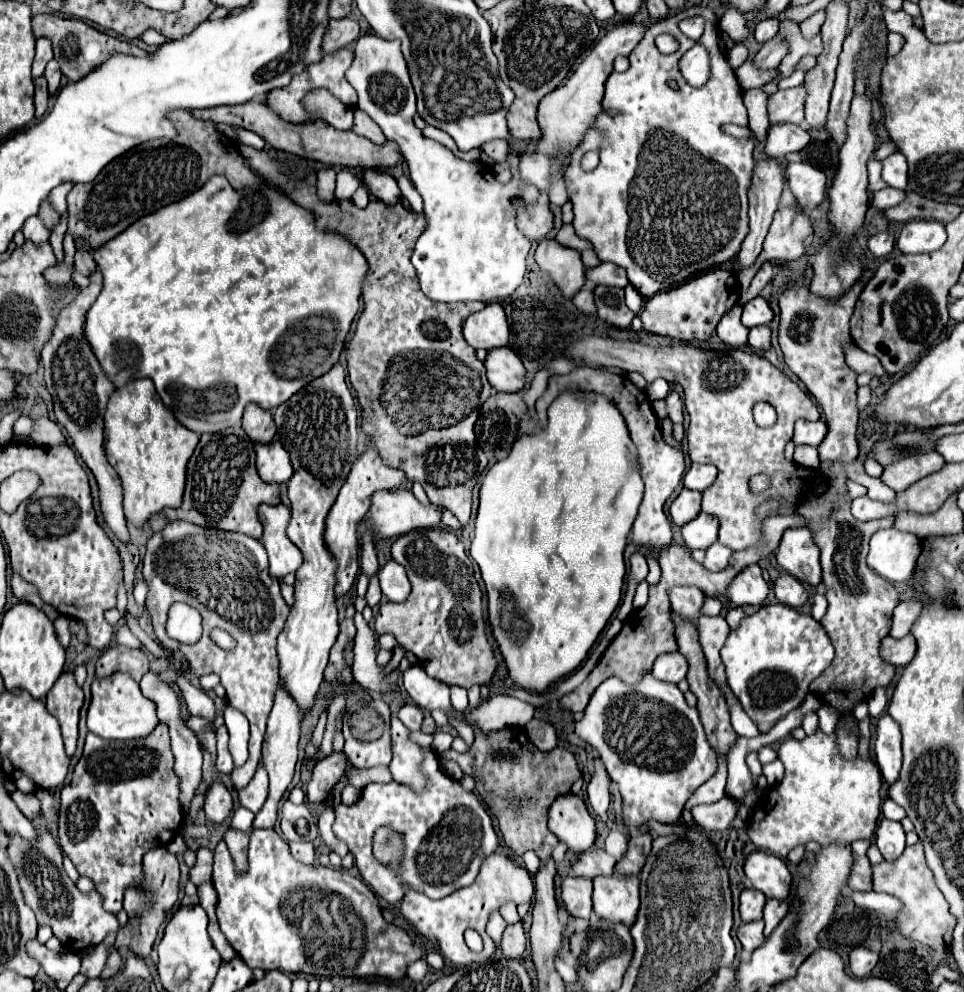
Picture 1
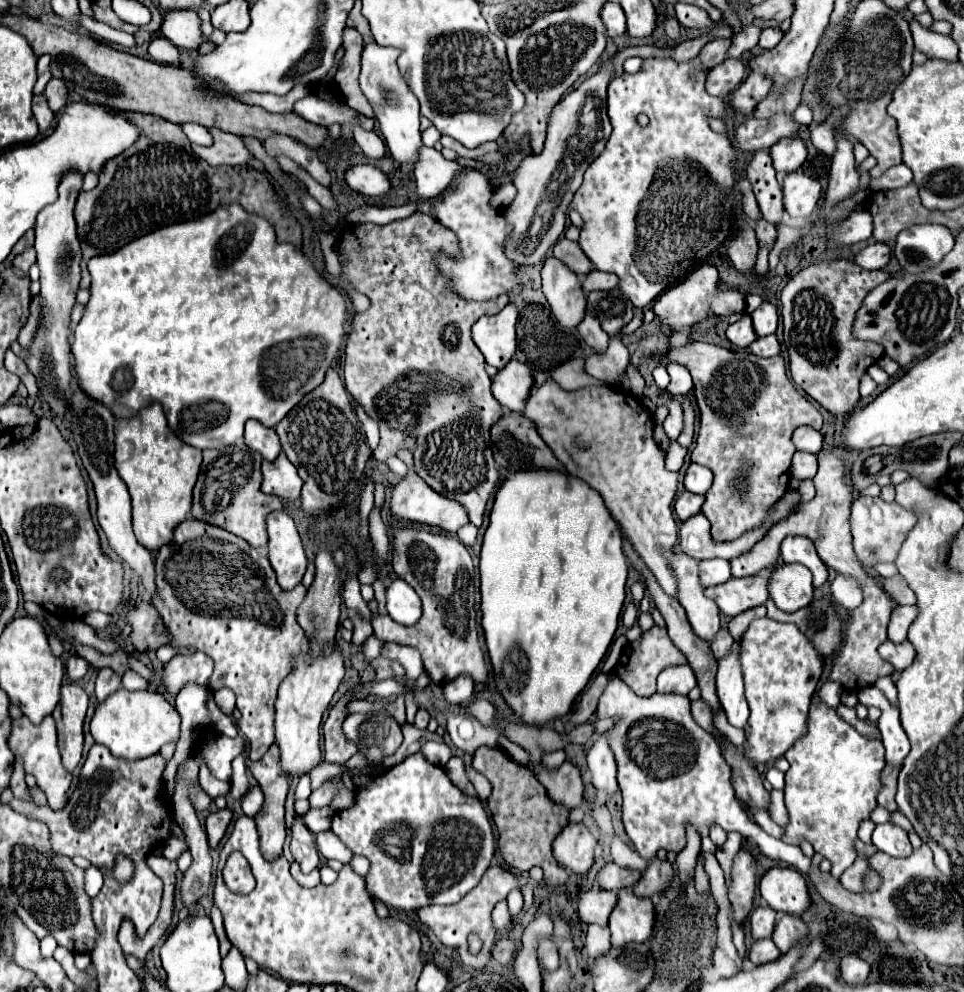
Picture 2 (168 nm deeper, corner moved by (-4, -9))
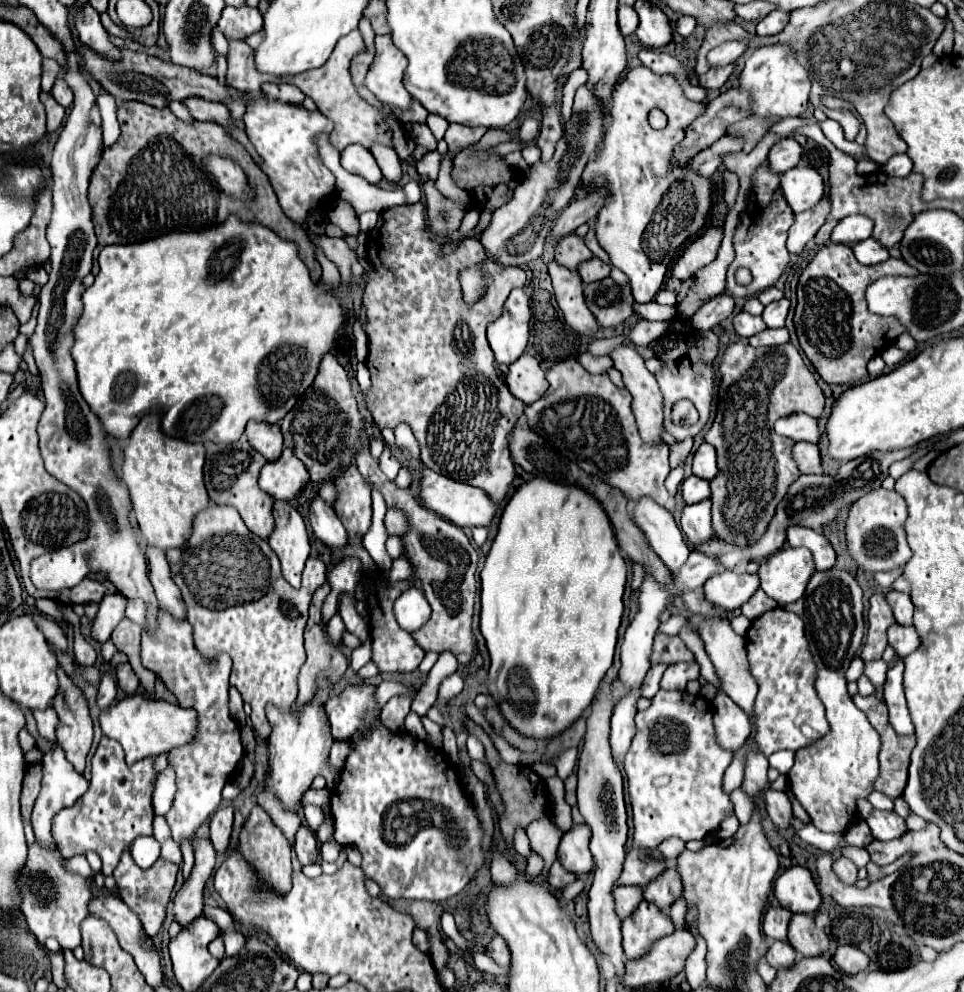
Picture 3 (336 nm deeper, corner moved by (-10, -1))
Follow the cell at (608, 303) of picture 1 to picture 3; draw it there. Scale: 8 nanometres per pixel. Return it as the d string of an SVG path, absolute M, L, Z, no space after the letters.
M604 278L584 286L584 298L600 326L620 326L632 314L632 292L628 286Z

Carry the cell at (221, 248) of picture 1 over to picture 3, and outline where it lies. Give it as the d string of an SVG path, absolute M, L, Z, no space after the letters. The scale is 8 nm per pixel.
M228 218L224 226L216 226L214 230L174 232L154 238L150 242L106 246L100 252L98 262L100 274L96 276L94 284L82 292L84 310L78 318L78 324L74 326L74 344L70 348L70 354L76 362L82 398L86 400L90 410L100 418L104 430L116 440L126 440L136 428L138 420L148 412L160 416L160 426L166 436L184 442L210 440L214 444L230 444L242 436L248 420L278 424L292 410L304 390L312 384L322 354L332 348L334 334L344 322L344 314L338 300L310 280L310 274L304 262L298 258L296 246L292 242L282 242L282 238L278 238L272 230L266 230L264 226L250 226L248 222L242 222L238 218Z

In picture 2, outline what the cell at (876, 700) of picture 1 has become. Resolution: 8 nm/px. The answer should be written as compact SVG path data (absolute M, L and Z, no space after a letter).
M880 678L876 684L874 684L886 698L890 704L896 704L896 686L890 678Z

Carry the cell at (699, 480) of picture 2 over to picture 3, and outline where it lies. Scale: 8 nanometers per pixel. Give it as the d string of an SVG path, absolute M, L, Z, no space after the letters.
M708 442L700 444L700 448L696 450L694 454L694 460L692 460L692 472L698 476L698 478L704 478L704 480L710 480L718 474L716 470L716 452L714 452L714 446L710 446Z

